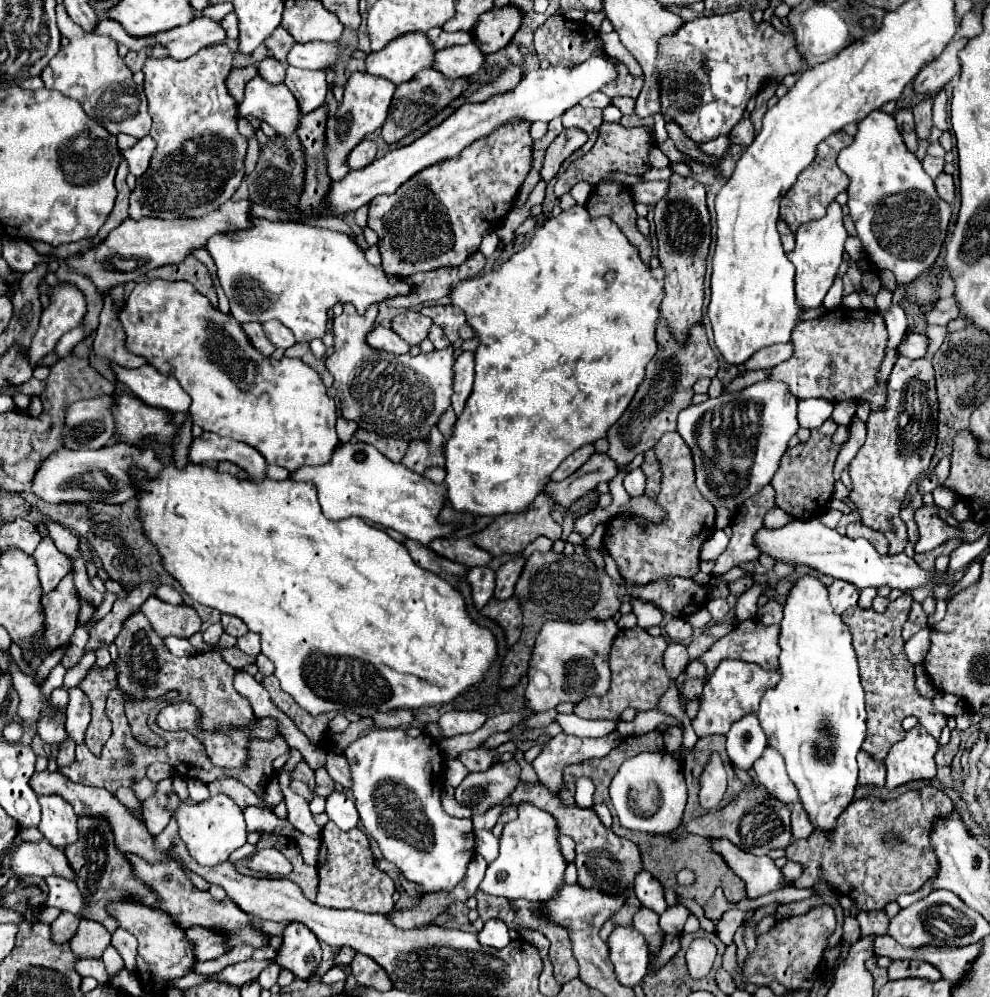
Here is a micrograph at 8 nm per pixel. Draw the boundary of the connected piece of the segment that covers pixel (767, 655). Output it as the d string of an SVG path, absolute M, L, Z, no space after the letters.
M759 618L739 622L727 636L719 638L701 660L707 664L707 674L725 658L739 658L745 662L755 662L765 670L779 668L779 626L765 626Z

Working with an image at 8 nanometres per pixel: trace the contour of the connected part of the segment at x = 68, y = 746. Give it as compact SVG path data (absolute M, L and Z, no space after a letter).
M69 738L67 742L63 742L59 746L59 756L57 756L57 764L59 766L69 766L75 762L75 742Z

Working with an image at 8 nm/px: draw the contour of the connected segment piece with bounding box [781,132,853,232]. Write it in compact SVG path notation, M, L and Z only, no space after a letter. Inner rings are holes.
M835 132L835 134L831 134L829 138L825 138L825 140L817 146L817 156L815 156L815 160L811 162L811 166L805 168L805 170L799 174L795 186L791 186L791 190L783 196L783 200L781 200L781 220L785 220L793 232L797 232L797 228L799 228L801 224L805 224L805 222L823 218L827 206L835 200L835 196L837 196L839 192L843 192L843 190L847 188L849 178L847 178L847 174L843 174L843 172L839 170L839 166L835 164L835 160L837 160L837 154L839 154L843 148L847 148L851 142L853 142L853 136L849 136L849 134L845 134L845 132Z

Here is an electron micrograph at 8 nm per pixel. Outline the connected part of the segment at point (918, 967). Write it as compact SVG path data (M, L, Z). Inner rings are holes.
M895 960L889 966L889 980L901 980L901 978L925 978L925 980L939 980L941 974L935 970L935 966L927 962L917 960Z

